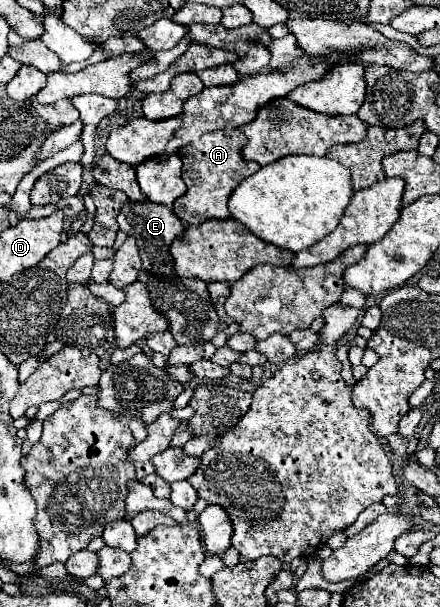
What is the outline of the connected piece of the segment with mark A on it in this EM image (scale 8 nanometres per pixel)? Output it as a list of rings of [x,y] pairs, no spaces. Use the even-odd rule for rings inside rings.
[[[230,128],[230,130],[216,130],[216,132],[208,132],[204,136],[202,142],[198,144],[190,144],[180,152],[180,158],[184,162],[184,172],[182,172],[182,180],[186,182],[188,190],[184,196],[180,196],[174,202],[174,214],[188,222],[188,224],[202,224],[208,218],[228,218],[228,196],[232,194],[232,190],[248,176],[252,176],[254,172],[260,170],[260,166],[256,162],[248,162],[242,158],[240,148],[244,146],[246,136],[242,134],[242,130],[238,128]]]

